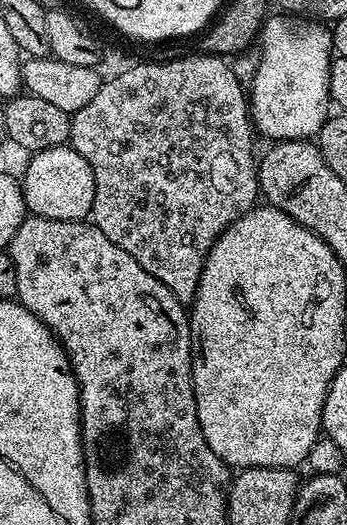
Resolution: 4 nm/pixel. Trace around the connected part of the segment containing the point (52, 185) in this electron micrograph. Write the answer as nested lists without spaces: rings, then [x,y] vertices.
[[[70,144],[42,149],[30,158],[27,170],[21,173],[23,198],[28,214],[45,219],[82,221],[90,214],[95,194],[91,165]]]

